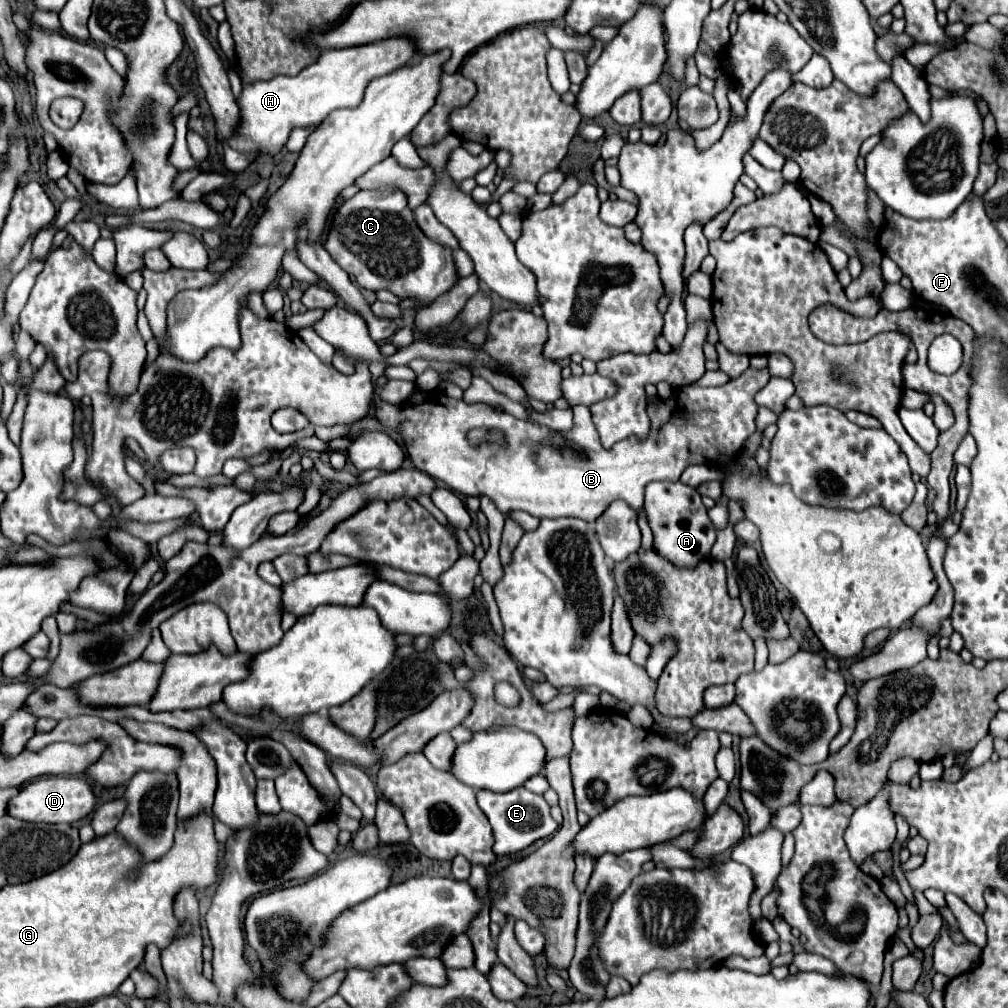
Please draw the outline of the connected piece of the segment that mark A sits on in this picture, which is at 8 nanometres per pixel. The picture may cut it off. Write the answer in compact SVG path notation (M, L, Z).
M653 481L645 489L643 511L655 537L655 551L659 551L675 567L691 569L701 559L709 557L711 547L715 543L715 529L711 519L707 517L705 505L701 503L701 495L693 487L681 481Z

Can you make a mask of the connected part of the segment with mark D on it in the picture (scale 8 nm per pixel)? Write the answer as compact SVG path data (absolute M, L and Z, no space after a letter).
M37 777L23 785L11 803L7 803L7 815L29 823L75 823L91 813L95 795L89 779L85 777Z

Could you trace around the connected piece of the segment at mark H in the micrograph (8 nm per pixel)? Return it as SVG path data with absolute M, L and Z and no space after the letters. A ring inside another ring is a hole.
M397 37L357 47L323 51L315 63L307 65L293 77L281 75L271 81L243 81L241 95L237 97L239 111L243 111L243 127L239 127L239 131L235 131L235 139L231 139L233 149L275 157L285 147L293 129L315 127L335 109L357 107L363 101L365 87L371 79L403 67L413 55L413 43Z

